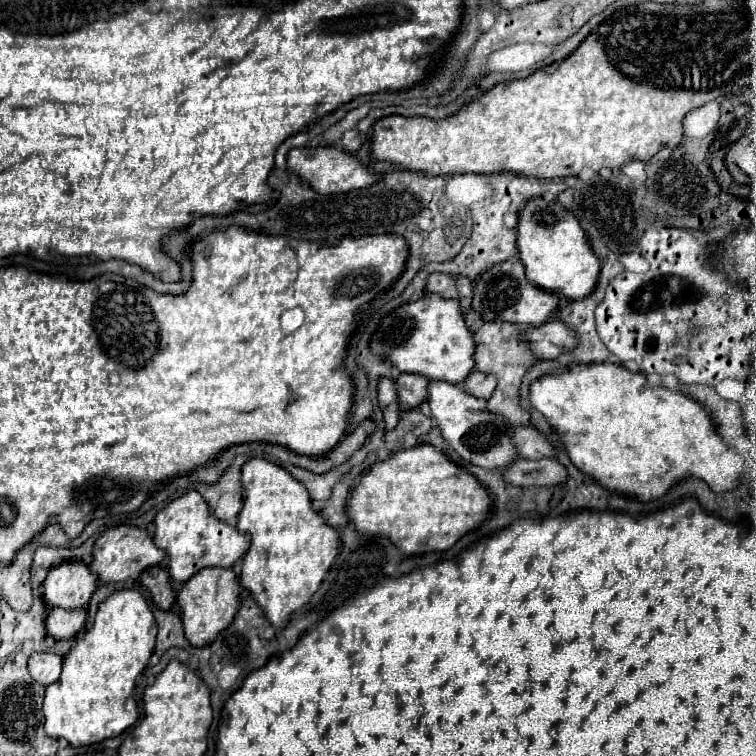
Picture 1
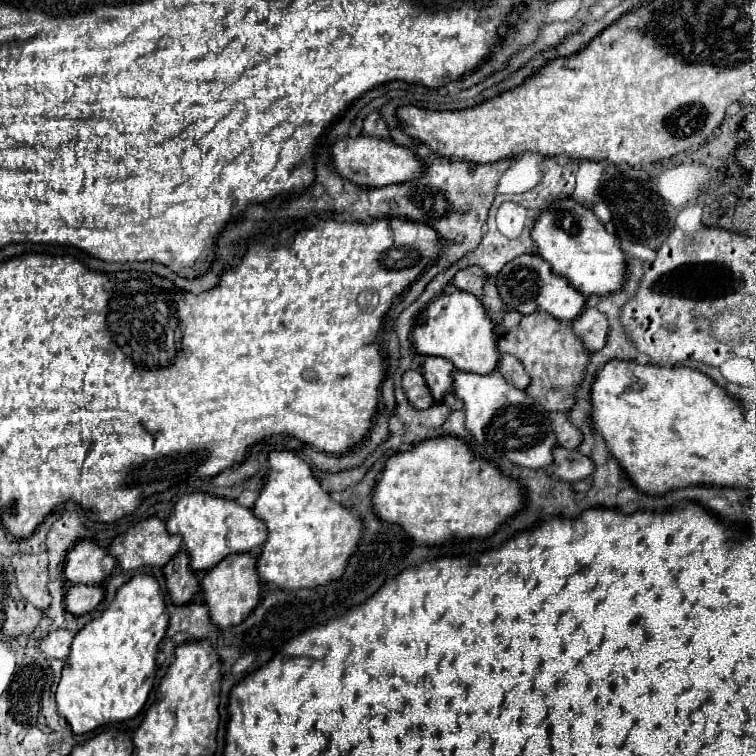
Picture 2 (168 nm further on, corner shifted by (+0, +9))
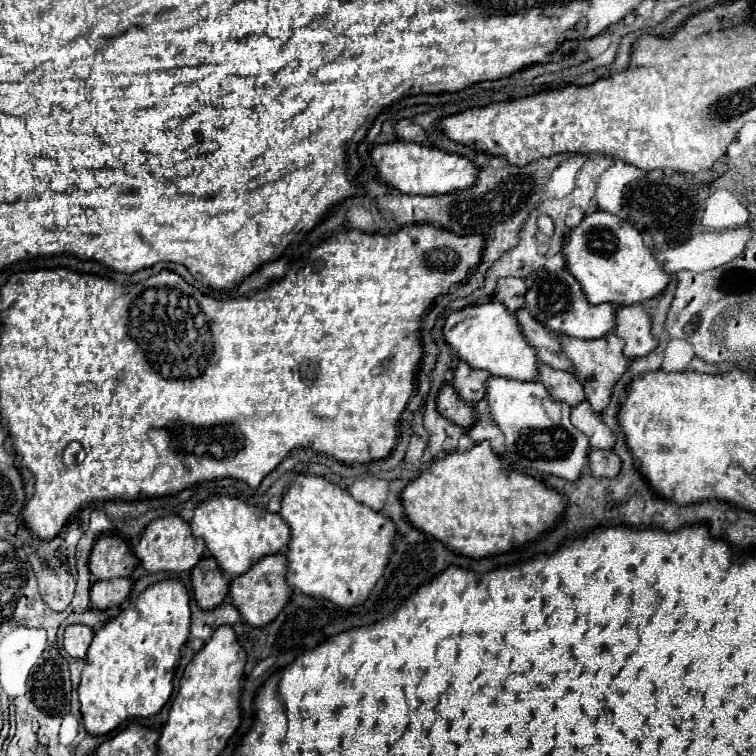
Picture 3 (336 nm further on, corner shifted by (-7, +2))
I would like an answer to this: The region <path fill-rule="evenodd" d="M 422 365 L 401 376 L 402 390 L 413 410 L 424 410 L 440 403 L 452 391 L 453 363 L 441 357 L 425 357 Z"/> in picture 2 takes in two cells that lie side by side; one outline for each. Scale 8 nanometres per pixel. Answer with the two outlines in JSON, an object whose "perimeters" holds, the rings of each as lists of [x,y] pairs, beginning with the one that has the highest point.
{"perimeters":[[[[425,357],[419,364],[422,377],[435,403],[440,403],[444,396],[452,391],[453,363],[441,357]]],[[[414,367],[401,376],[402,390],[406,399],[413,410],[424,410],[435,405],[434,398],[430,395],[426,386],[421,369]]]]}

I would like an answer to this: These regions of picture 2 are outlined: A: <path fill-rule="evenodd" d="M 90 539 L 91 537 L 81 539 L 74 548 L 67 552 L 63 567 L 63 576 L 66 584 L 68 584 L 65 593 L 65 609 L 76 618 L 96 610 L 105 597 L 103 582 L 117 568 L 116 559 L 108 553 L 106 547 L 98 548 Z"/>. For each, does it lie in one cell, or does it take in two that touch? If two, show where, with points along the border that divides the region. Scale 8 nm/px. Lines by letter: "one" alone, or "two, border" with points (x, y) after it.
A: two, border (102, 585), (75, 583), (68, 586)

